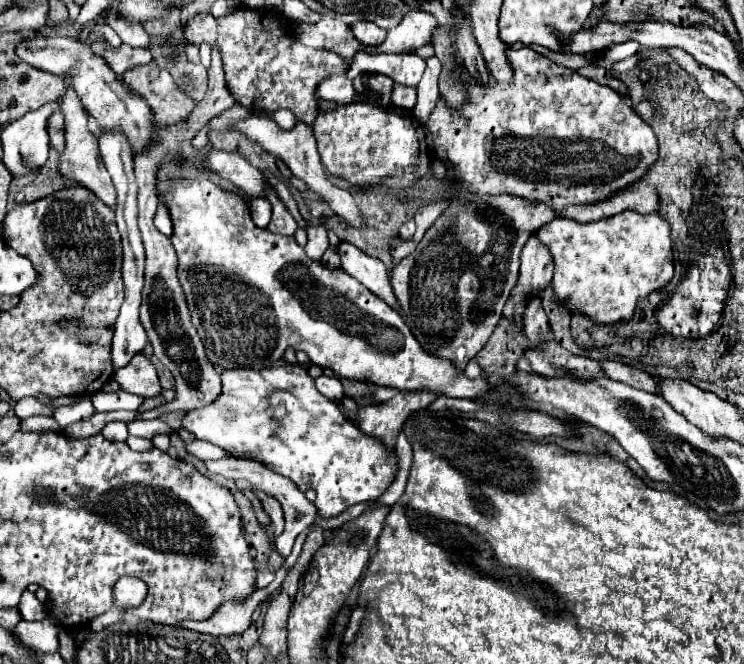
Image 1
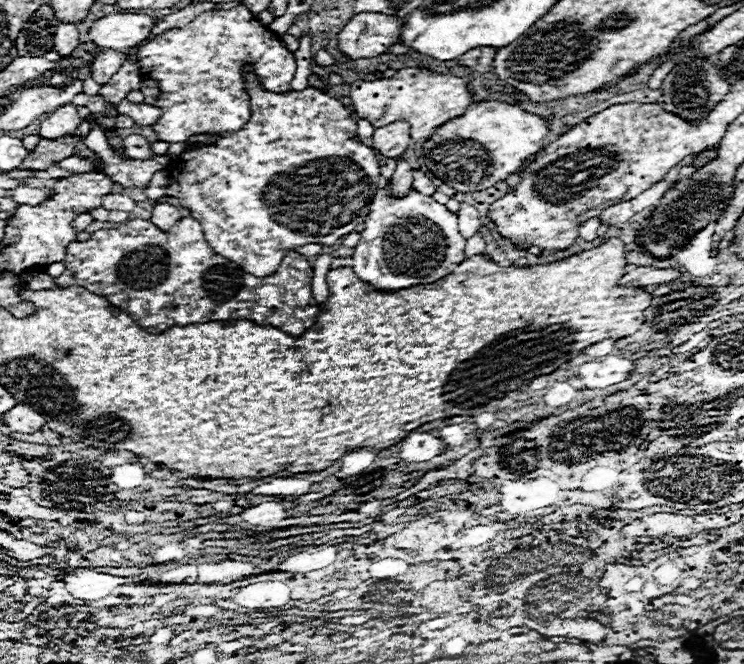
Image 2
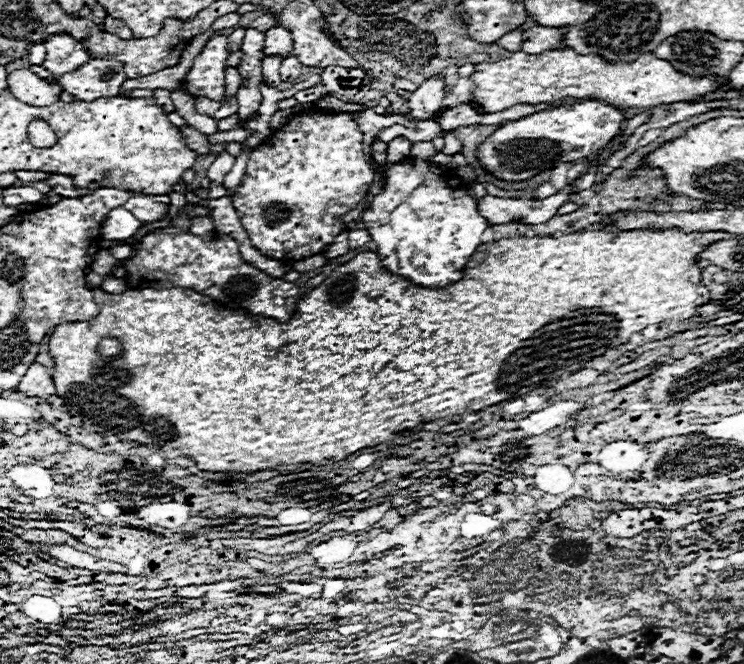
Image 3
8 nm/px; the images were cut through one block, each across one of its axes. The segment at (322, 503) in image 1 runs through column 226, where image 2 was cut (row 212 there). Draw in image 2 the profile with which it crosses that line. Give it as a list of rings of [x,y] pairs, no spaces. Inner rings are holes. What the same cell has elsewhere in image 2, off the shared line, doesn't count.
[[[390,182],[380,186],[362,238],[354,248],[352,270],[358,278],[372,284],[378,290],[402,290],[418,284],[432,284],[446,274],[452,274],[456,264],[466,260],[466,238],[458,232],[458,216],[446,206],[438,204],[432,196],[424,196],[416,190],[408,190],[406,196],[390,196]]]

